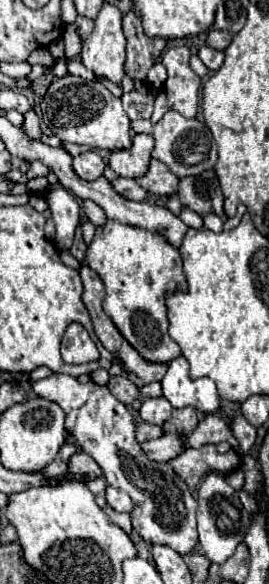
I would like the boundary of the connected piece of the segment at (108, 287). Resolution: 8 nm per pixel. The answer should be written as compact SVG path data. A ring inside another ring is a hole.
M109 219L105 225L97 227L87 247L85 263L105 285L103 311L107 311L121 335L147 361L169 363L181 355L179 345L167 333L169 323L163 295L175 289L185 291L185 273L179 249L173 247L165 235Z

